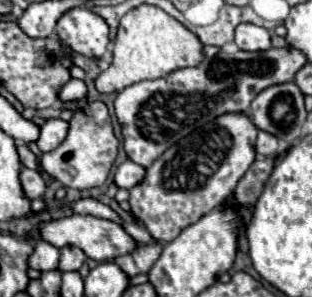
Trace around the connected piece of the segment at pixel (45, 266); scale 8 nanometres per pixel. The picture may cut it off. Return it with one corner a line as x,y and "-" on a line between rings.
37,239
35,243
35,251
29,259
29,265
31,269
37,269
37,271
53,271
57,269
59,265
59,249
43,239

